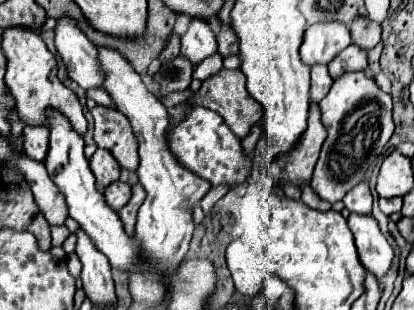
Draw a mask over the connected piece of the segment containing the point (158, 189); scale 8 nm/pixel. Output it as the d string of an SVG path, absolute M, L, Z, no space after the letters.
M98 49L98 59L102 63L102 69L106 71L106 83L104 89L110 93L110 97L116 101L118 111L122 111L132 129L138 137L138 153L140 153L140 167L138 177L142 187L146 189L146 201L138 211L138 223L136 223L136 239L140 241L142 255L146 261L150 261L156 269L166 267L166 271L174 271L174 267L184 259L188 251L188 243L192 239L194 221L192 221L192 207L196 207L202 197L210 191L210 183L206 183L202 177L194 175L190 169L182 167L178 159L174 159L170 147L168 147L168 113L166 107L158 97L148 93L146 85L142 83L142 77L130 67L130 63L112 49Z

